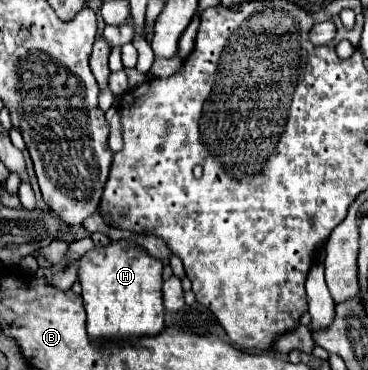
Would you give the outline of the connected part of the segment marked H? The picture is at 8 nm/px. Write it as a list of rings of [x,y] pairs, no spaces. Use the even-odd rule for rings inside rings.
[[[128,240],[94,246],[80,260],[78,280],[82,284],[88,334],[92,340],[116,340],[128,336],[152,336],[164,330],[162,304],[162,260],[152,258],[142,246]]]

